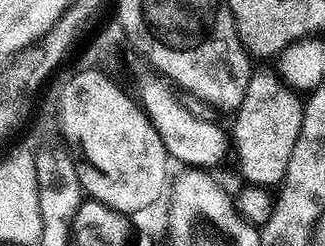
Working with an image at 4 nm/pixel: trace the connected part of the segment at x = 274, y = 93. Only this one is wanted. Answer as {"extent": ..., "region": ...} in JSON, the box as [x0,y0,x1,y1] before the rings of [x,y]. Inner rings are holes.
{"extent":[230,71,304,186],"region":[[[257,71],[246,86],[246,98],[242,98],[234,116],[236,121],[230,127],[230,140],[241,174],[252,186],[279,185],[288,170],[290,154],[294,154],[298,130],[302,130],[304,100],[286,87],[275,71]]]}

